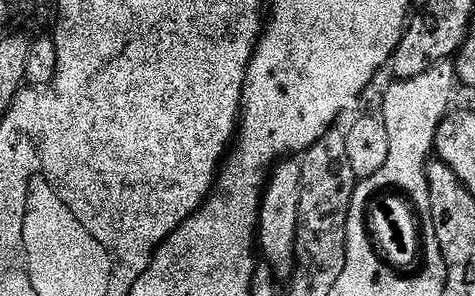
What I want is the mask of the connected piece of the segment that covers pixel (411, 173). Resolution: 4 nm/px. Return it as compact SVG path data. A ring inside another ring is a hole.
M446 62L423 70L423 74L397 78L392 82L394 84L385 92L386 114L384 113L387 117L385 120L387 134L391 138L391 154L387 154L387 166L383 166L379 174L371 174L371 178L358 183L353 195L353 207L356 209L363 206L368 192L371 192L373 188L379 188L381 184L398 183L405 184L405 188L409 188L409 192L417 196L417 204L421 204L421 212L425 212L425 208L433 208L425 170L427 161L435 148L438 125L436 119L425 120L425 116L444 118L450 115L449 103L453 100L453 87L458 87L459 84L457 69L452 63Z

